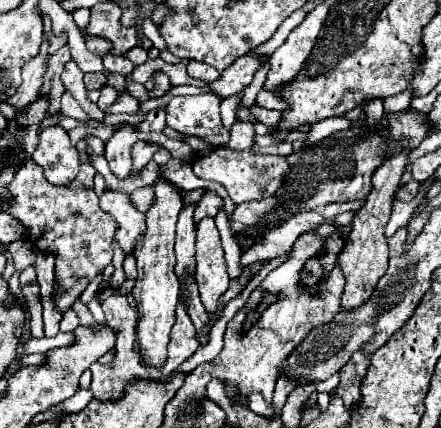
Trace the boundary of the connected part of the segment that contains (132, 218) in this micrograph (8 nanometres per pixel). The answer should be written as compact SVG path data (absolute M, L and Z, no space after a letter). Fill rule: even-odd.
M105 188L99 196L99 208L109 212L117 220L117 242L125 252L133 252L137 238L143 234L145 228L145 214L131 204L131 196L125 192L115 192L111 188Z

